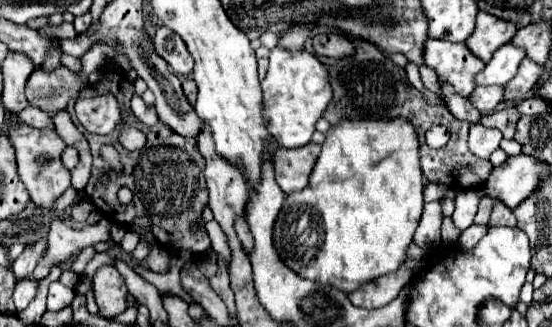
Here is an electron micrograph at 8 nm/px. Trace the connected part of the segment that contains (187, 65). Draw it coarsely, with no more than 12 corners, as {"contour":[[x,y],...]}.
{"contour":[[168,27],[154,35],[156,53],[178,75],[192,73],[194,59]]}

